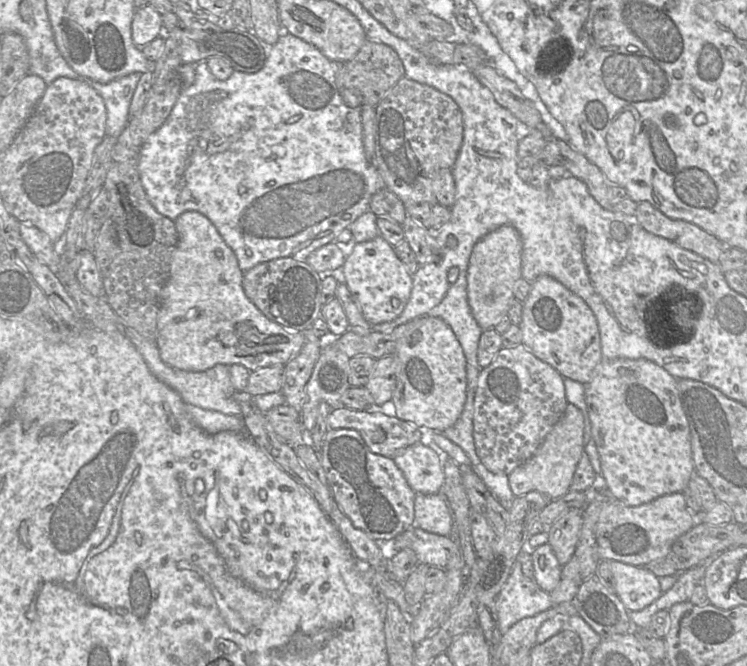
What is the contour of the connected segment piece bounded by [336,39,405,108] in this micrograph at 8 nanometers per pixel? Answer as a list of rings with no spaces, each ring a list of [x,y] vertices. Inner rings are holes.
[[[379,41],[366,42],[356,55],[344,63],[338,72],[336,85],[338,89],[357,89],[360,92],[361,106],[374,107],[384,95],[402,78],[405,71],[398,54],[394,49]]]

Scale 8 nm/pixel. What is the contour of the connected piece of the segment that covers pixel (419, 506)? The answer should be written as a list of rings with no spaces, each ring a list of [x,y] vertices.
[[[416,493],[414,524],[427,532],[450,536],[453,515],[442,493]]]

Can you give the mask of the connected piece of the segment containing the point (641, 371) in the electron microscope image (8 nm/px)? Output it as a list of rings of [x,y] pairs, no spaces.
[[[602,360],[586,385],[586,405],[593,438],[610,495],[627,506],[640,506],[661,496],[681,492],[694,471],[690,427],[682,407],[677,379],[648,360]]]

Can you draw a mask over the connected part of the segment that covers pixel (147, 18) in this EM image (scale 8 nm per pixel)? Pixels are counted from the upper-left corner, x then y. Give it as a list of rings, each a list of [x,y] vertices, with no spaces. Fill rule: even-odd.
[[[151,5],[136,9],[131,24],[131,37],[137,47],[142,48],[163,33],[161,15]]]

